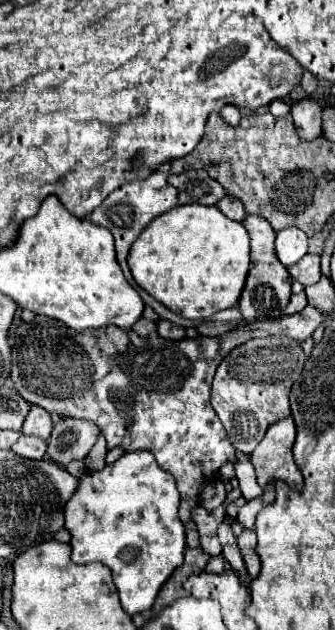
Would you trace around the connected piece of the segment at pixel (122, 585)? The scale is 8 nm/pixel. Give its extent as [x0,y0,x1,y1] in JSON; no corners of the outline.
[64,450,184,614]

